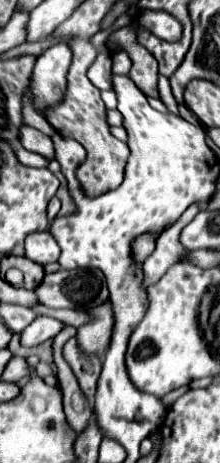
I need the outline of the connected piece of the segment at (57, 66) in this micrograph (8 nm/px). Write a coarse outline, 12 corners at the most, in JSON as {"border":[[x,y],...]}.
{"border":[[63,42],[37,56],[31,88],[35,108],[65,94],[71,48]]}

